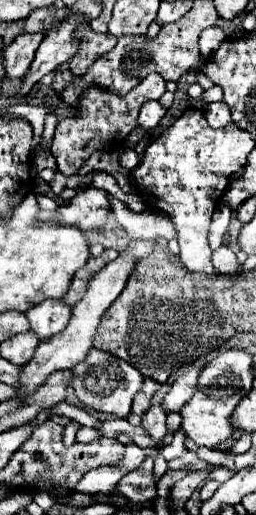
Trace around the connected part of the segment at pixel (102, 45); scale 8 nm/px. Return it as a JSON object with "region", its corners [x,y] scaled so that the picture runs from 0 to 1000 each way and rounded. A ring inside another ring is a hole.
{"region":[[[355,50],[309,54],[309,62],[293,62],[293,78],[309,78],[309,101],[270,117],[270,132],[293,148],[332,144],[340,132],[395,105],[418,105],[457,82],[449,70],[434,70],[434,66],[379,66],[379,62],[355,58]]]}

